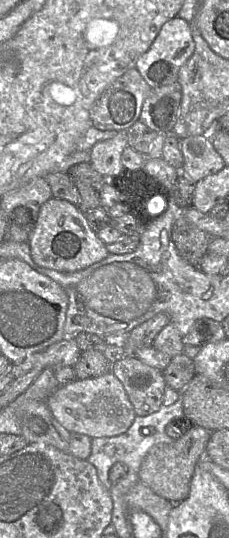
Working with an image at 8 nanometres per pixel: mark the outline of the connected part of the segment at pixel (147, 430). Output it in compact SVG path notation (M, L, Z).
M180 392L179 398L174 404L170 406L162 405L158 411L147 416L136 415L132 425L123 434L113 437L92 438L92 450L87 460L95 466L98 478L103 486L110 491L112 484L108 474L110 468L116 462L122 462L127 466L128 471L138 473L143 459L153 446L169 444L174 441L166 434L165 428L171 421L182 417L184 417L184 412Z

